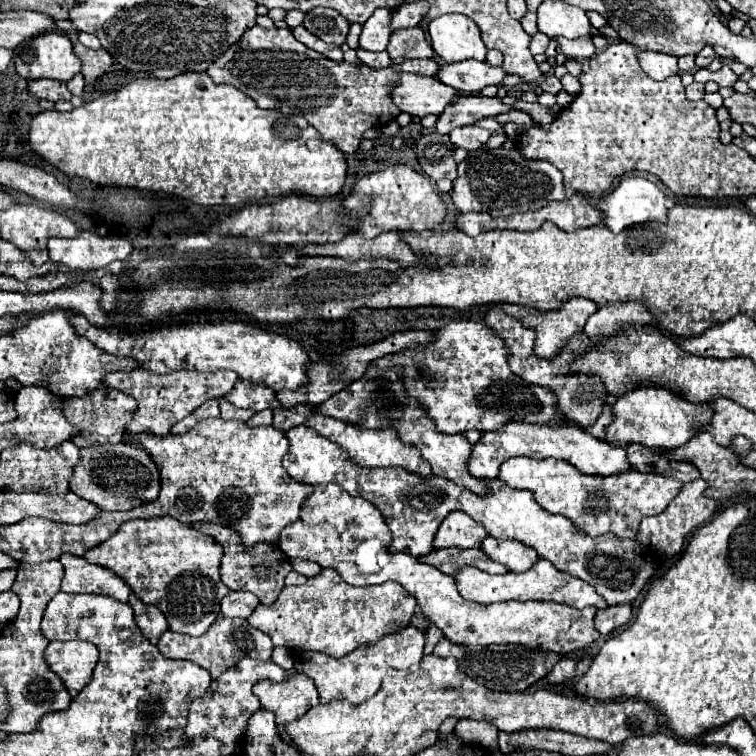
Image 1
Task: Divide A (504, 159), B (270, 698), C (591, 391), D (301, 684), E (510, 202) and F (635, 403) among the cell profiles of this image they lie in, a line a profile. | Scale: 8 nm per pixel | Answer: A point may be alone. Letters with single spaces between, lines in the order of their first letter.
A E
B D
C
F

